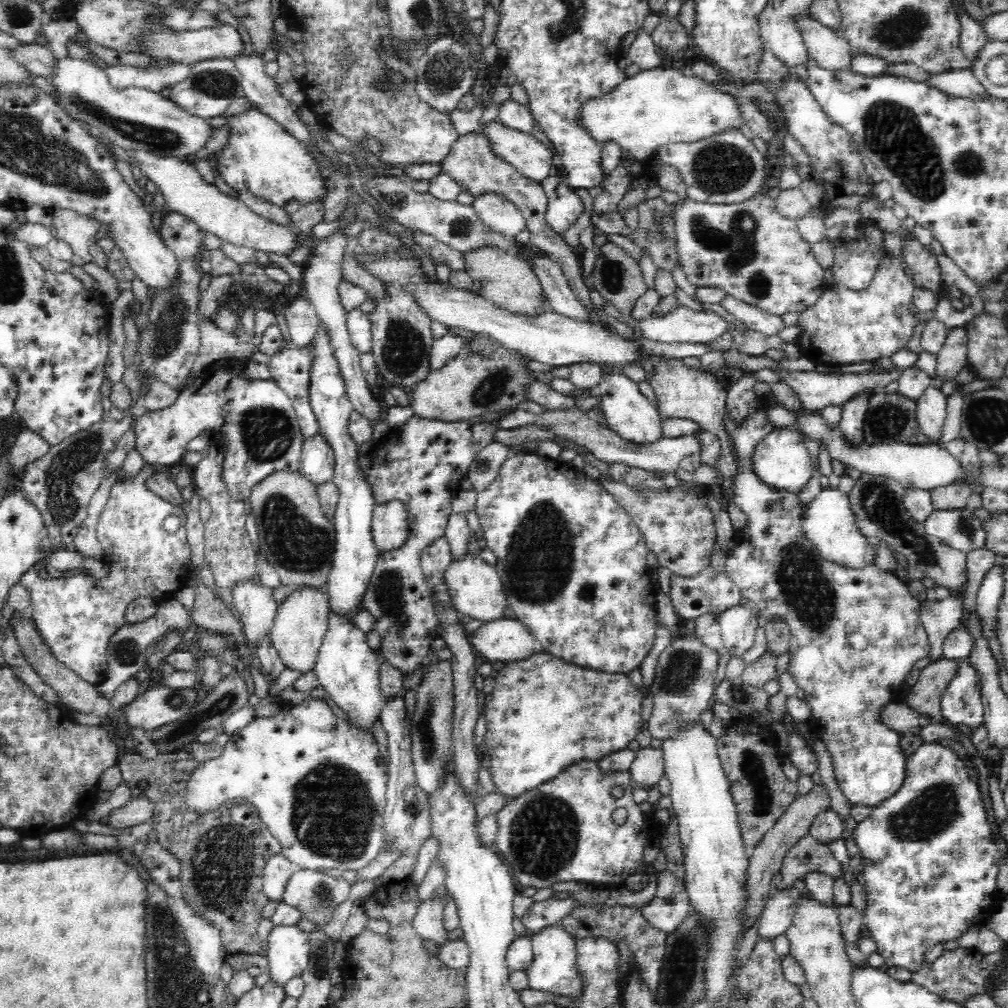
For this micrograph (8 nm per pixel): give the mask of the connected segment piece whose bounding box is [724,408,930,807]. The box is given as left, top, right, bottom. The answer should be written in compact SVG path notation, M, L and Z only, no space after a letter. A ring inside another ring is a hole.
M755 409L742 423L734 423L724 414L726 434L735 448L733 454L738 466L732 493L736 504L747 515L748 526L736 532L734 550L728 553L724 571L739 588L744 601L742 606L752 609L766 620L779 616L788 623L790 629L790 662L788 672L798 688L805 692L804 698L812 707L812 718L808 724L830 752L833 772L837 784L852 805L878 806L894 796L906 780L907 756L900 749L900 733L879 722L879 712L889 702L897 700L904 678L914 668L914 664L926 658L930 641L921 621L923 607L908 589L906 582L900 582L894 574L883 572L874 563L862 568L850 568L822 558L808 540L801 536L801 519L805 506L794 494L787 494L788 522L776 520L776 506L782 502L774 500L774 490L766 487L752 471L751 452L754 445L775 428L766 419L766 410ZM846 626L858 626L858 632L866 638L868 645L858 651L846 639Z

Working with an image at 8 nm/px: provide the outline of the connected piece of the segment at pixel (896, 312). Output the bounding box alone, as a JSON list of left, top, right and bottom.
[797,256,921,365]

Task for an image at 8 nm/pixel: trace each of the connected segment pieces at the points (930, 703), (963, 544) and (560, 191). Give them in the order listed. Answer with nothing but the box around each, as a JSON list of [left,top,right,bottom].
[[903,658,956,727],[925,506,987,554],[542,174,584,234]]

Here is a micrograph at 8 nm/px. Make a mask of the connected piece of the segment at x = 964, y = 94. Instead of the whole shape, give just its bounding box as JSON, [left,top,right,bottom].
[925,69,988,99]

